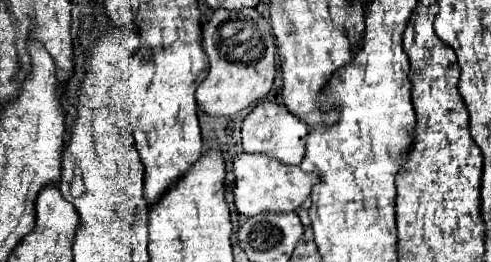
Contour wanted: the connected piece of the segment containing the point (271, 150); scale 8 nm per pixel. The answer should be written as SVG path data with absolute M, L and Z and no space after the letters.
M261 101L253 107L253 111L243 119L241 137L243 137L243 151L245 153L261 153L279 159L285 165L299 165L305 153L305 139L307 139L309 125L301 117L289 113L283 103Z

